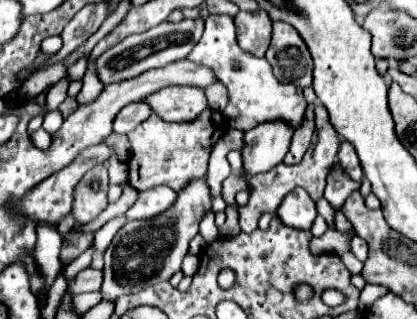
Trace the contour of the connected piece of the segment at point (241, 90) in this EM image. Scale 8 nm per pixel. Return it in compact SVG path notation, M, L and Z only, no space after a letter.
M208 16L204 36L188 54L188 60L212 68L216 78L226 86L230 102L224 108L222 116L230 128L246 132L252 130L256 124L264 124L264 120L288 120L288 124L292 124L292 128L296 130L300 126L300 120L304 120L306 100L302 96L302 88L278 82L266 58L256 58L250 52L238 48L232 16Z

